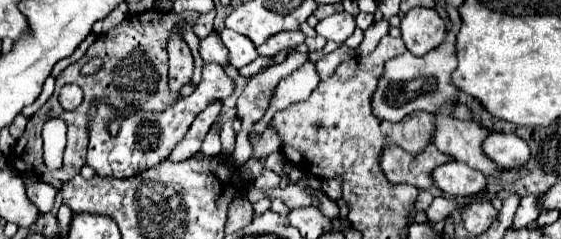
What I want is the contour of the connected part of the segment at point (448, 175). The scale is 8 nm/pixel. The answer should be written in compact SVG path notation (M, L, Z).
M451 161L433 169L431 179L435 187L451 197L467 197L485 189L485 175L461 161Z

